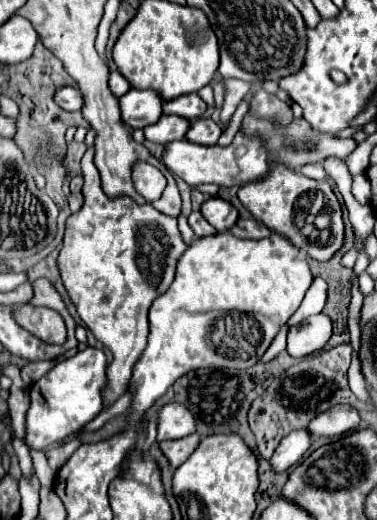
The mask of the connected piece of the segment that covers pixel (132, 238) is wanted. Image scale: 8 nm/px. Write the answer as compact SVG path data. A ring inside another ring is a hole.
M91 146L82 157L84 205L66 221L58 269L80 319L114 355L108 365L108 405L112 405L112 401L124 395L132 365L140 351L144 351L148 309L172 285L176 263L188 245L174 217L164 215L152 205L138 205L132 197L106 197L94 167L94 153Z

